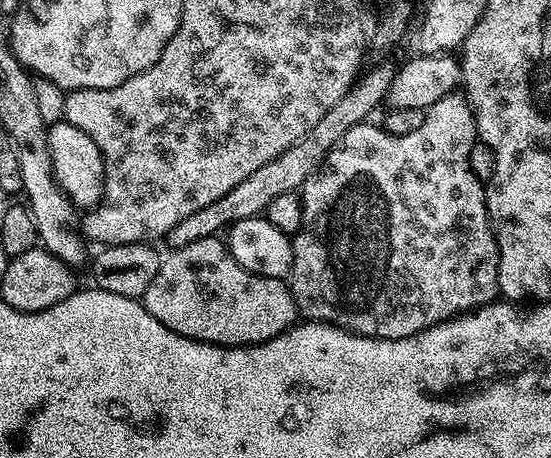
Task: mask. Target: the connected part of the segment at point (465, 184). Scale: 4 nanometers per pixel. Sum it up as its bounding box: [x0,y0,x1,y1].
[290,94,500,340]

